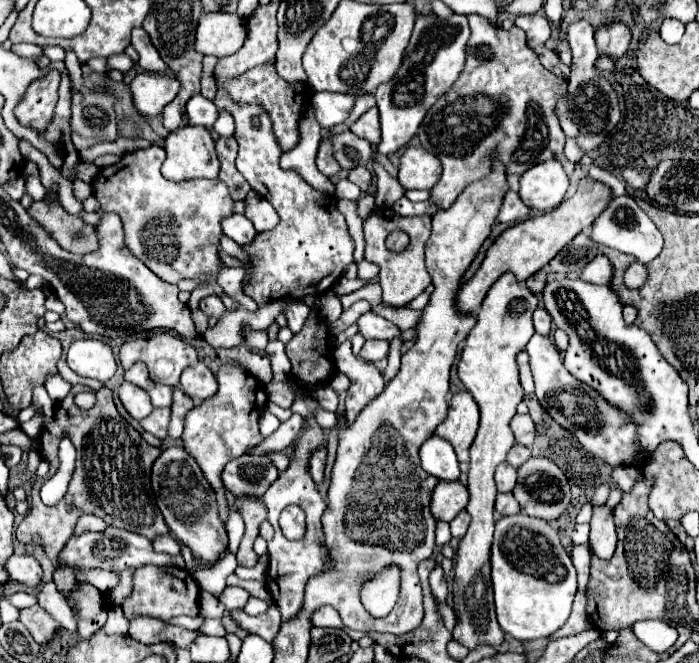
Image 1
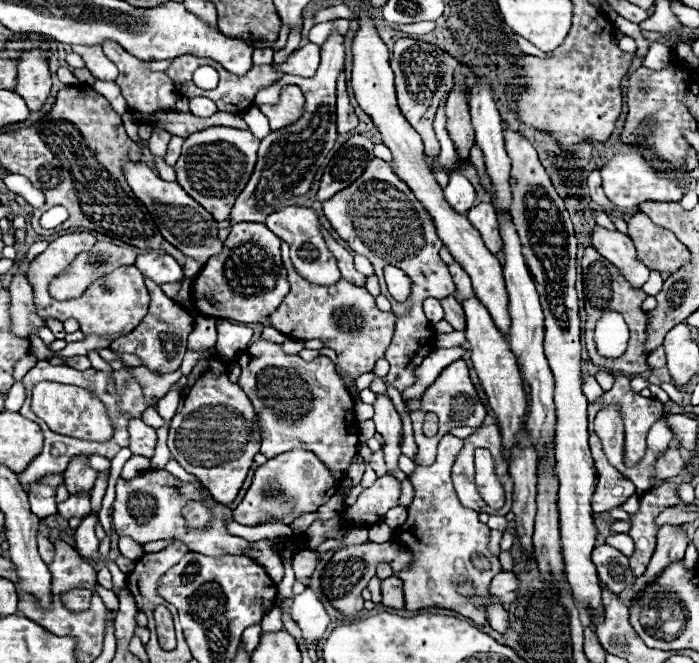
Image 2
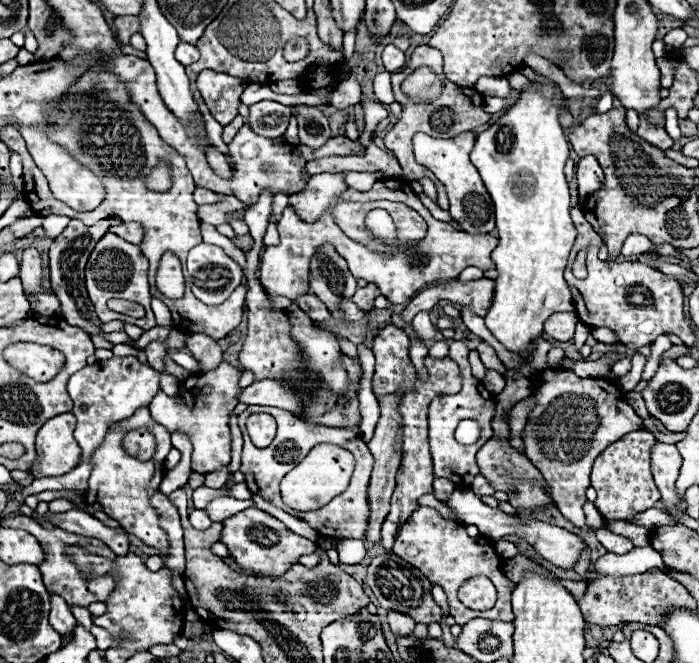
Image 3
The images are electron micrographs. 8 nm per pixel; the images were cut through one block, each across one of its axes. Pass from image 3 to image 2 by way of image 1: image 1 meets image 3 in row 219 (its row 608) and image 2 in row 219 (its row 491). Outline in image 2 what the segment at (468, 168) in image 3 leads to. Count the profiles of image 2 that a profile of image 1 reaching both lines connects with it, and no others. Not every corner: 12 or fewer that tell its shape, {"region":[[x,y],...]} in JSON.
{"region":[[478,204],[466,212],[486,248],[502,250],[496,208]]}

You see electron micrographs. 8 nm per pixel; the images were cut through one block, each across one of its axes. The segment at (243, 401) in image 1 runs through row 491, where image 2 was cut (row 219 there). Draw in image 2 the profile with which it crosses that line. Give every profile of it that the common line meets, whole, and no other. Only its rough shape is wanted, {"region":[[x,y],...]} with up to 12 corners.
{"region":[[212,126],[184,140],[176,182],[222,222],[260,140]]}

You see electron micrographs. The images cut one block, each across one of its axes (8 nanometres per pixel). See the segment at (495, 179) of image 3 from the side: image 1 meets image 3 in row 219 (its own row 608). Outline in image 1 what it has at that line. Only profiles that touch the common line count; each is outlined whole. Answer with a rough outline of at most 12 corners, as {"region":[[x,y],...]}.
{"region":[[496,522],[498,624],[528,642],[564,626],[576,570],[558,532]]}

